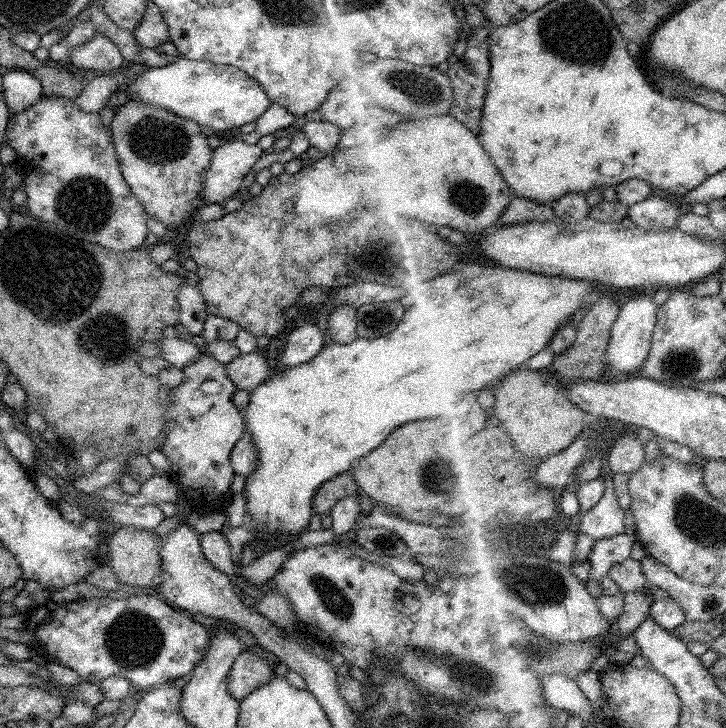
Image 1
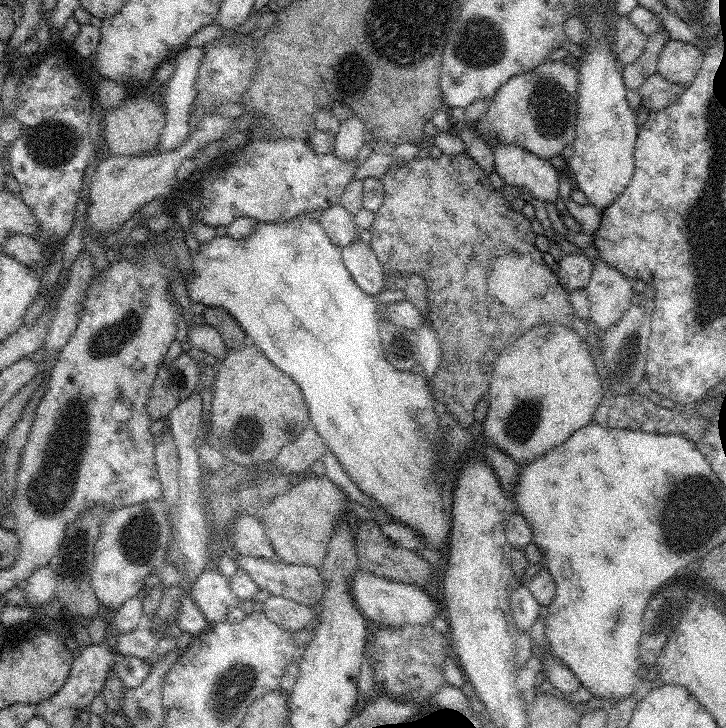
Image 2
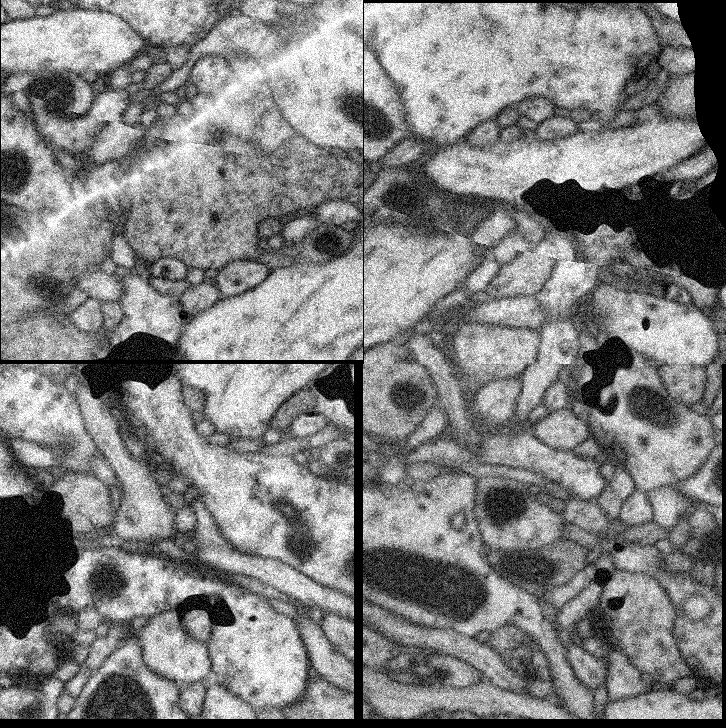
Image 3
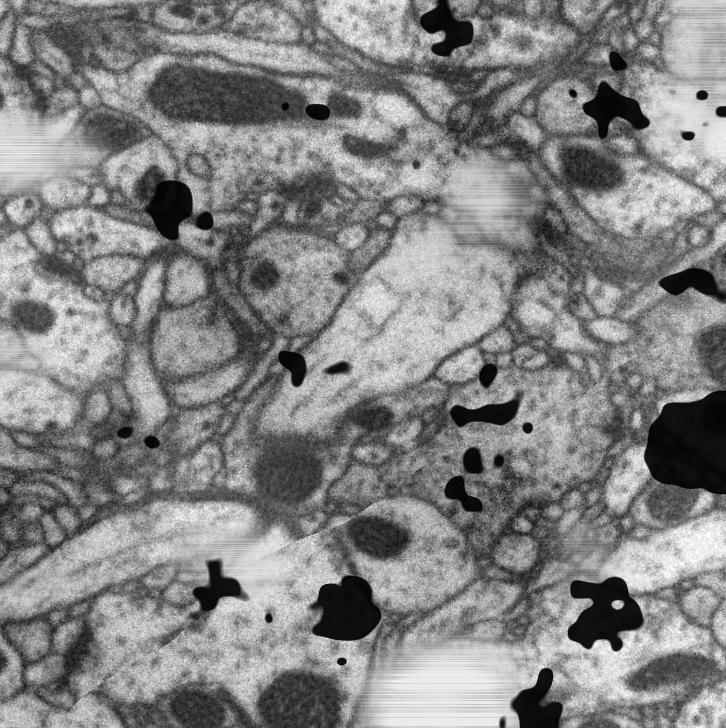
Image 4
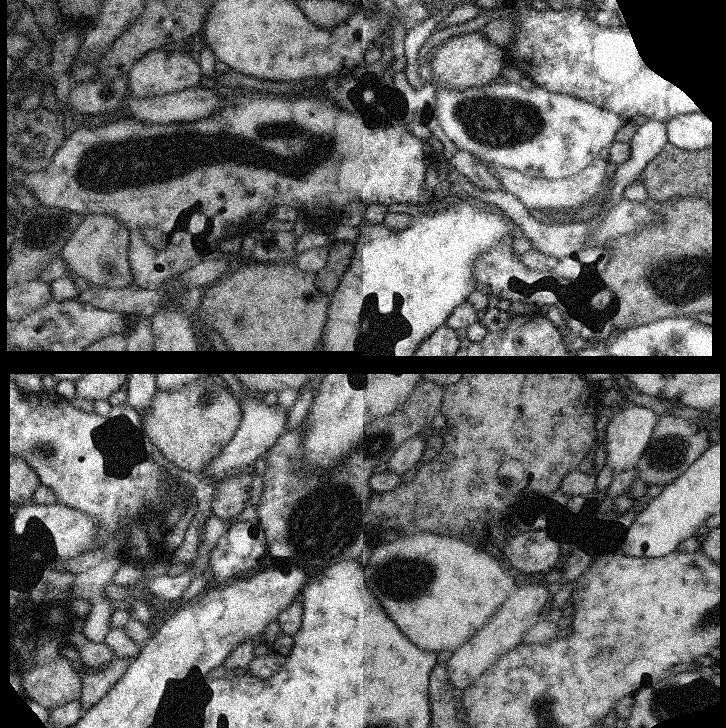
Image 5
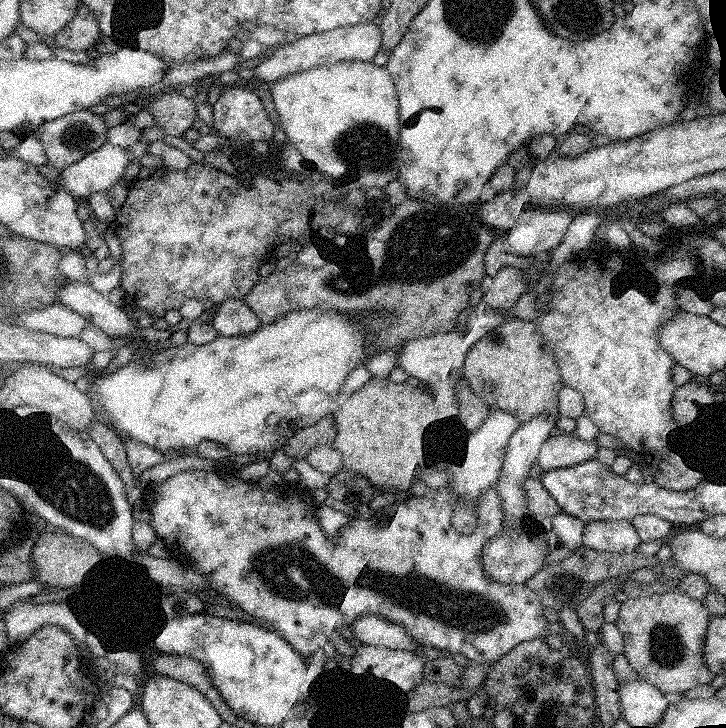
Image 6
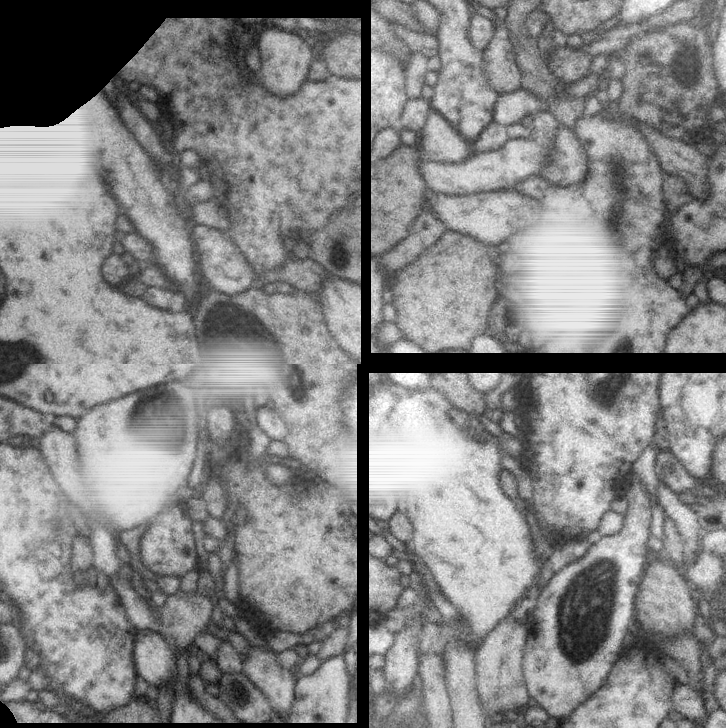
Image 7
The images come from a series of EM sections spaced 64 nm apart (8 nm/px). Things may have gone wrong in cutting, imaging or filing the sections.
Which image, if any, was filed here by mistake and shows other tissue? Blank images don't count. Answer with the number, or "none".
none

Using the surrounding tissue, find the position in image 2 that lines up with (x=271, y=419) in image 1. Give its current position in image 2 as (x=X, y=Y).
(x=288, y=253)

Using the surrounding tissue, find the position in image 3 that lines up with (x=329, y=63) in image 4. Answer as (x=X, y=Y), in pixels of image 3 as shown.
(x=300, y=595)

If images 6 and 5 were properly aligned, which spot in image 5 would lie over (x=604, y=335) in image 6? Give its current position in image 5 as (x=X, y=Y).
(x=127, y=496)

